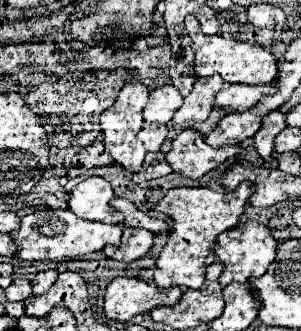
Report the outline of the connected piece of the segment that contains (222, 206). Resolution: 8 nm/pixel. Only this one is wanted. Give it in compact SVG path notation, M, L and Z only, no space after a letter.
M243 181L233 191L213 191L213 189L189 189L189 187L177 187L171 189L161 201L157 201L155 211L167 215L173 219L173 231L169 235L167 245L161 249L155 265L155 285L161 289L167 287L181 287L185 289L199 289L205 281L205 269L215 261L213 245L219 233L235 227L241 219L241 213L245 209L245 203L249 201L251 193L255 191L255 185L251 181Z

